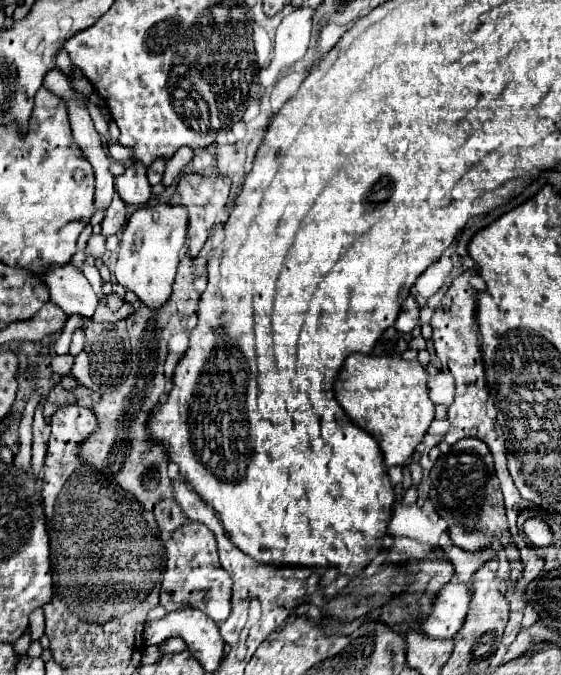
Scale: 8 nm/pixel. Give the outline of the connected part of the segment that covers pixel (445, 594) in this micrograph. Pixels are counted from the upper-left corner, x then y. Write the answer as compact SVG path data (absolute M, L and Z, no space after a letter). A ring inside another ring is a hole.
M448 582L436 594L426 618L422 618L426 634L432 638L452 638L466 618L470 592L472 588L468 584Z

